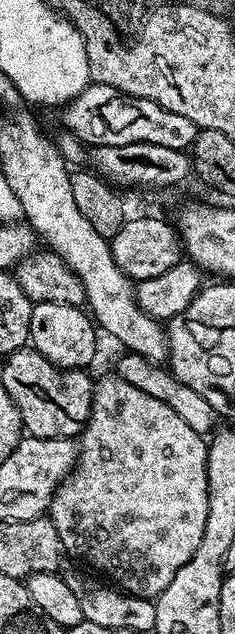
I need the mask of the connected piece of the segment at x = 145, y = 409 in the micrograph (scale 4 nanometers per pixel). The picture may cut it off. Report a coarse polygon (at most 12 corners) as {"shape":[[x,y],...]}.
{"shape":[[95,382],[50,519],[155,599],[202,543],[208,441]]}

